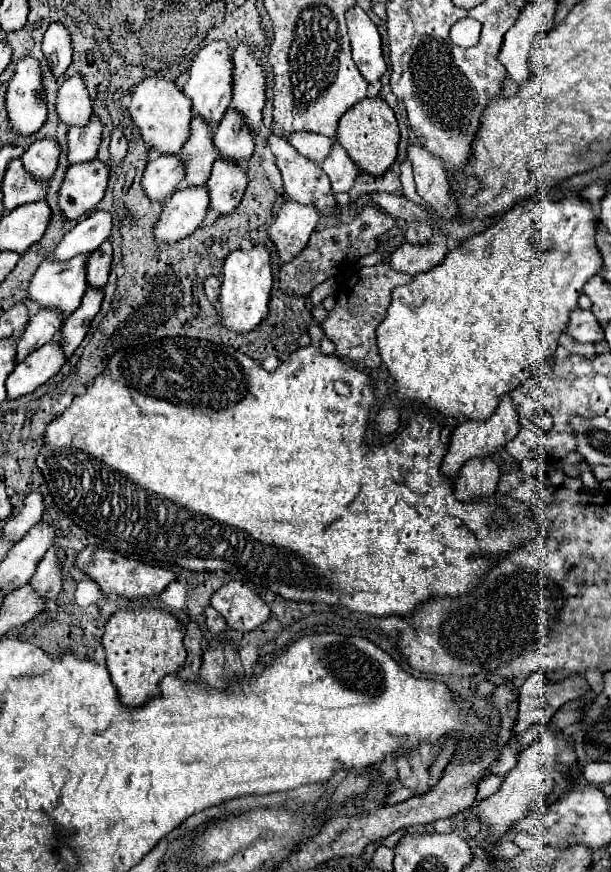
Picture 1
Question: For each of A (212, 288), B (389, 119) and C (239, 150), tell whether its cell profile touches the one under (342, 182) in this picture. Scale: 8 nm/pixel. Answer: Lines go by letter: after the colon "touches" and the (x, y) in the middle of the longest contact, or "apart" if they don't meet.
A: apart
B: touches (348, 155)
C: apart

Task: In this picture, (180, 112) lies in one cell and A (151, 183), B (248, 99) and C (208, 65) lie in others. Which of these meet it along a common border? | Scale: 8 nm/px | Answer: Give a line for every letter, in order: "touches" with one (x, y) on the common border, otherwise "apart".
A: touches (169, 154)
B: apart
C: touches (189, 100)

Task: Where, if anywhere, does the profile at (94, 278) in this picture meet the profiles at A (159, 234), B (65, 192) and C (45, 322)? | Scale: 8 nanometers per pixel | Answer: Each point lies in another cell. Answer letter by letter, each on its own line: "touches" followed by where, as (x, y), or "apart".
A: apart
B: apart
C: apart

